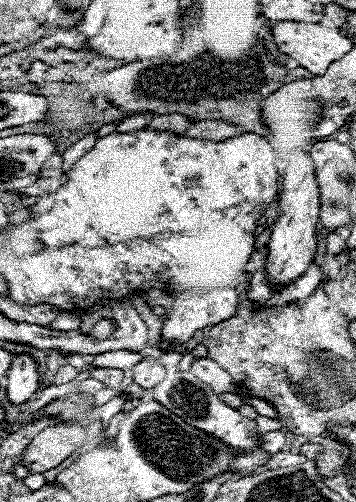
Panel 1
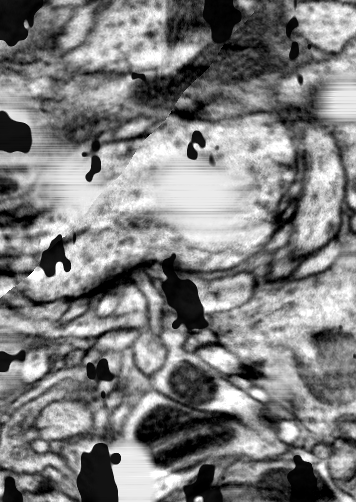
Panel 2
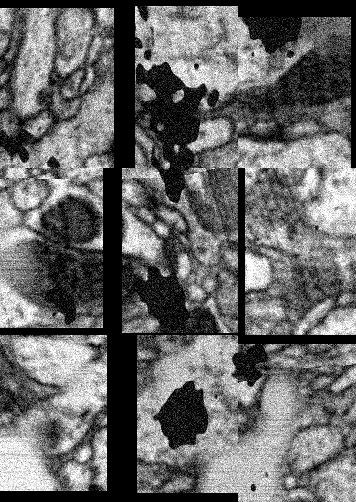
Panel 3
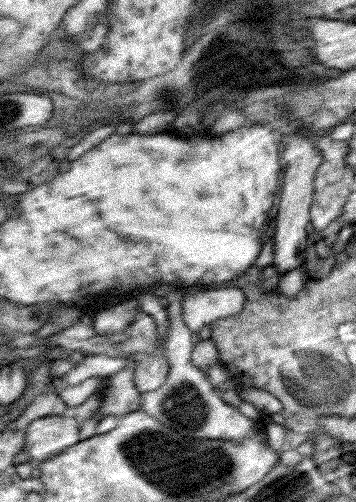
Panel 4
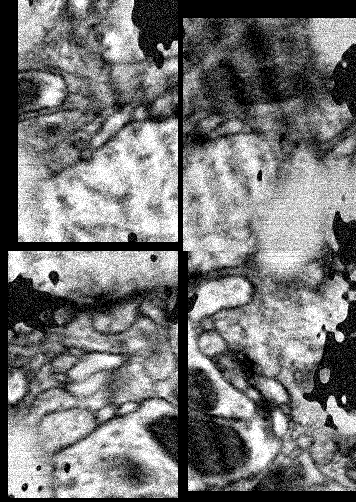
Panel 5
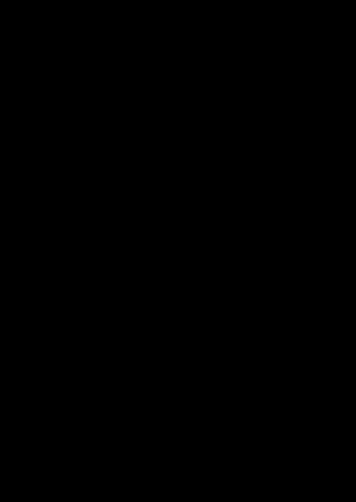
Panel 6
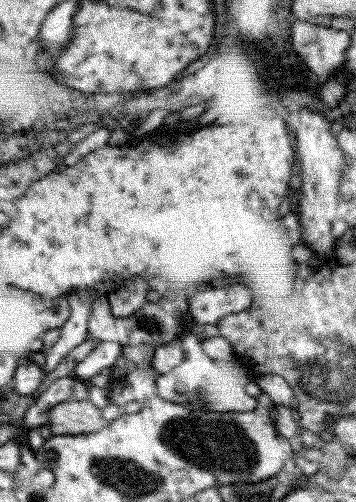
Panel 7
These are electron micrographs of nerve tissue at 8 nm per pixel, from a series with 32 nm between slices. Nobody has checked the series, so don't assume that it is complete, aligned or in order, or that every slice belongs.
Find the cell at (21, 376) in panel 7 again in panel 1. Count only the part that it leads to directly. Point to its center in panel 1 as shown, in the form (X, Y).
(23, 380)

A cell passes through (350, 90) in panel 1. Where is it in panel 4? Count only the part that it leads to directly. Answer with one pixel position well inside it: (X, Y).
(327, 105)

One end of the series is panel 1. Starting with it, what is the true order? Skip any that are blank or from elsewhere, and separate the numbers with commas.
1, 2, 3, 4, 5, 7

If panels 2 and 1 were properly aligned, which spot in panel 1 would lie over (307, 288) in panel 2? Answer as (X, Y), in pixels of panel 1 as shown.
(292, 313)

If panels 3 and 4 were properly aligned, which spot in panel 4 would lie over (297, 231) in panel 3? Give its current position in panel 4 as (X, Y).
(82, 78)

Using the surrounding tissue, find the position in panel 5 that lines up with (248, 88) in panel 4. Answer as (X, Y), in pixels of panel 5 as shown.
(247, 104)

